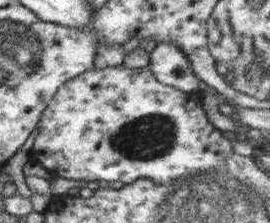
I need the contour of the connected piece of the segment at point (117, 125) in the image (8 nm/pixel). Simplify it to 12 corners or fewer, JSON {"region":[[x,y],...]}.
{"region":[[149,65],[58,88],[33,149],[76,183],[226,172],[201,96]]}

